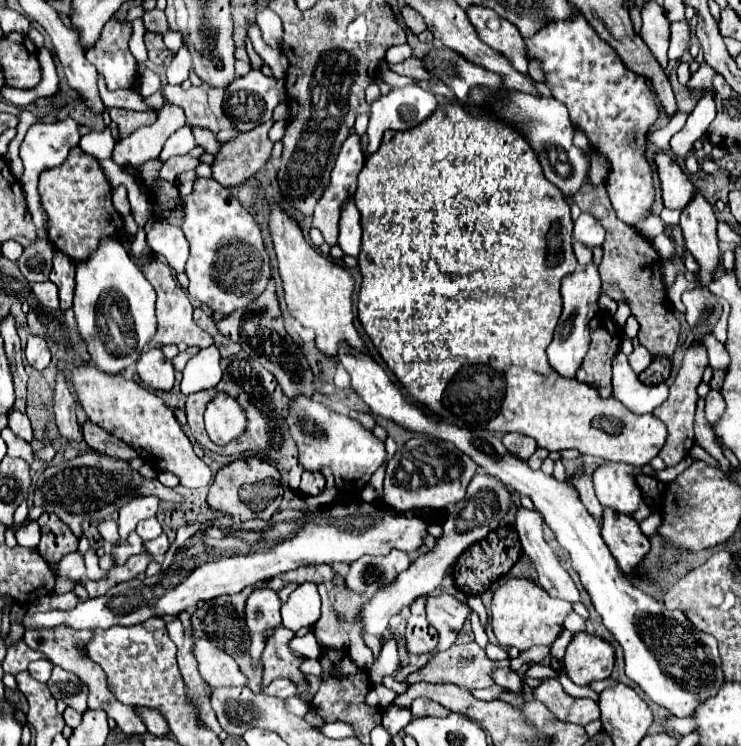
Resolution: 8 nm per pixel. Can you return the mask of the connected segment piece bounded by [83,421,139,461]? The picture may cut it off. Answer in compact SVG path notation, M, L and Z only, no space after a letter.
M85 421L83 437L85 437L85 443L93 451L99 451L103 455L109 455L109 457L115 457L115 459L125 459L125 461L139 457L135 453L135 449L131 449L129 445L123 445L123 441L111 437L107 431L103 431L99 425L93 425L91 421Z

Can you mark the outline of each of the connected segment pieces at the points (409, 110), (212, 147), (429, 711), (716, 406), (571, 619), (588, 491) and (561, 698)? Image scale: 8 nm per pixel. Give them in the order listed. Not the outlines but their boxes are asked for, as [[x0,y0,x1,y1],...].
[[367,85,437,157],[193,127,221,153],[411,699,451,717],[705,389,725,425],[565,613,585,633],[571,473,603,521],[533,679,599,725]]

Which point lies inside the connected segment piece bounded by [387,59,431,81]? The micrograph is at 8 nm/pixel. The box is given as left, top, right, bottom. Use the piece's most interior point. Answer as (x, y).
(412, 68)

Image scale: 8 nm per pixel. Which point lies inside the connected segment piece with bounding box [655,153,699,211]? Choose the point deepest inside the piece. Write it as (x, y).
(678, 190)

